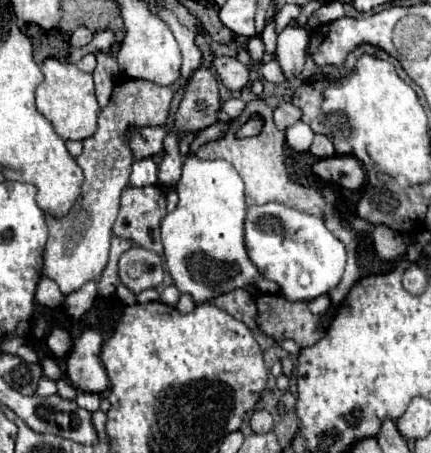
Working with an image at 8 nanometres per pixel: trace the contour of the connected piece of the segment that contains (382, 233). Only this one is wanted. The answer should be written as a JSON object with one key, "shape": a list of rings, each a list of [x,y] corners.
{"shape":[[[377,226],[375,232],[373,232],[373,246],[375,246],[375,252],[381,260],[397,260],[399,254],[405,252],[405,242],[401,238],[399,232],[393,232],[391,228],[387,226]]]}

